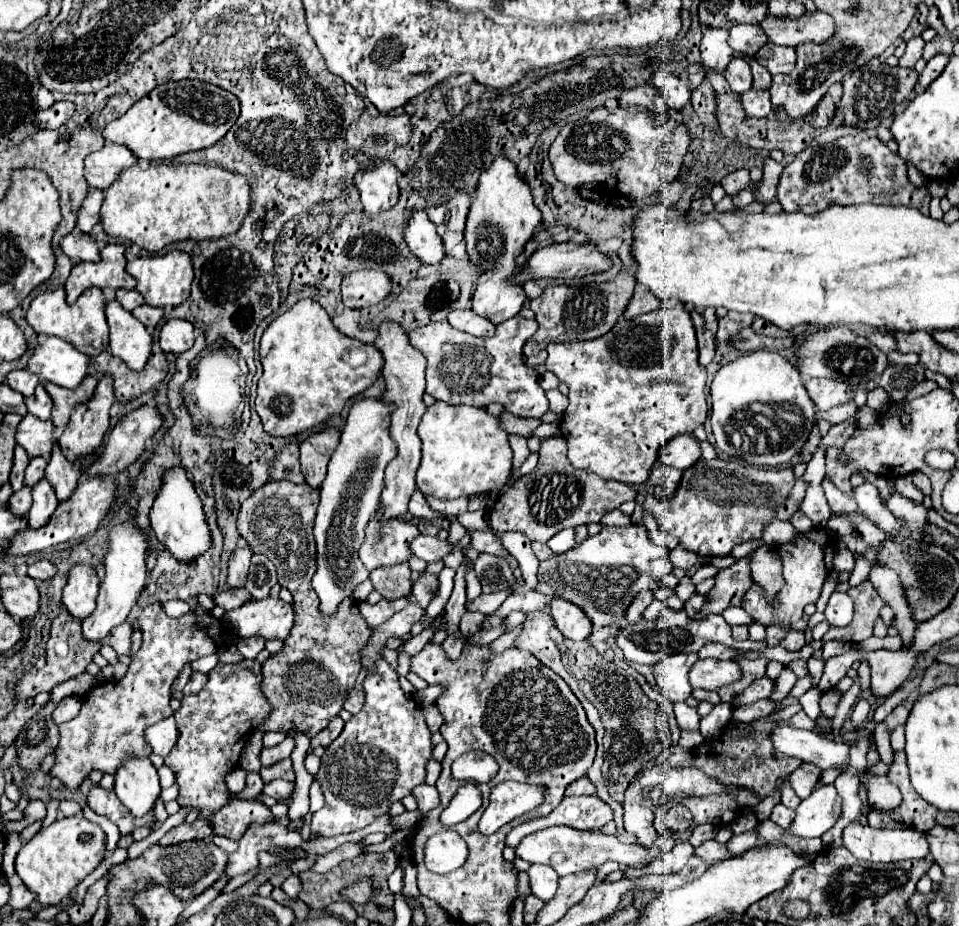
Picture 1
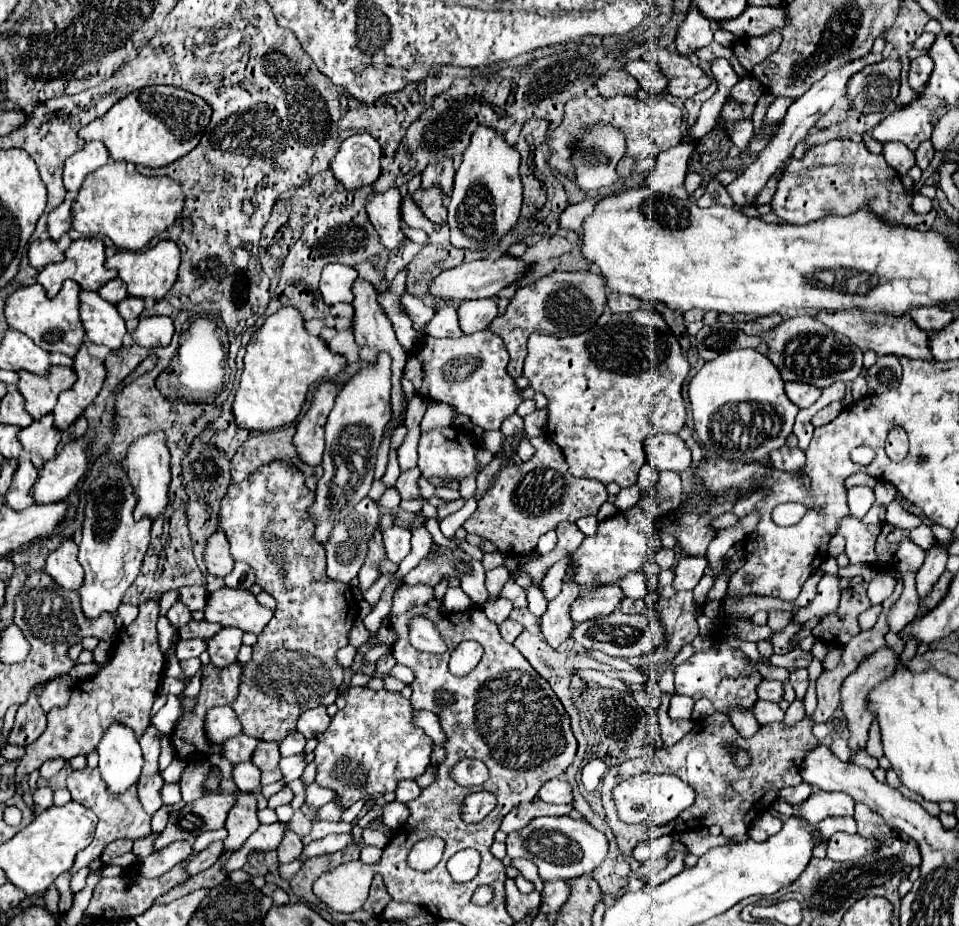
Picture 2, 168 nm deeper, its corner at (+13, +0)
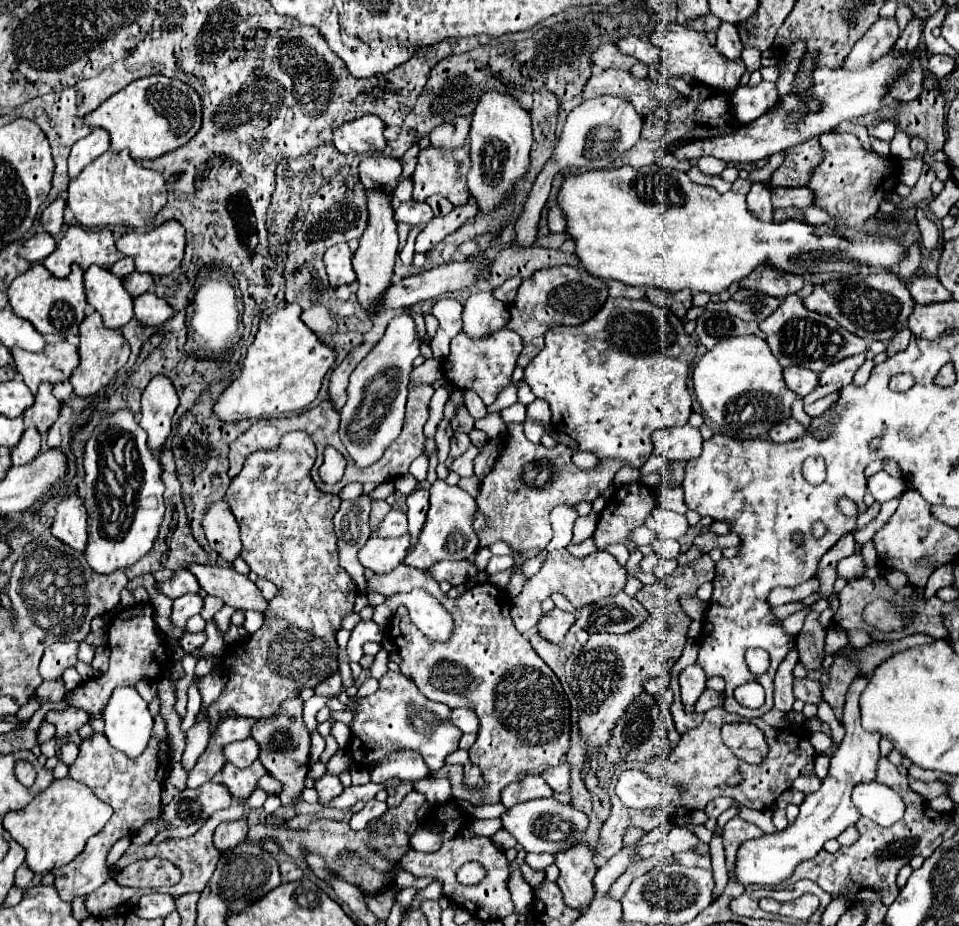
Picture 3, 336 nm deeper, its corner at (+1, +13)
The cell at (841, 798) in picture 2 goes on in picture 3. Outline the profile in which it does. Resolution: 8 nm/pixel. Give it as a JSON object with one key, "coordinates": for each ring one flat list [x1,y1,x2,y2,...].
{"coordinates":[[859,783,853,789,853,803,863,817,883,827,897,823,905,813,901,797,881,783]]}

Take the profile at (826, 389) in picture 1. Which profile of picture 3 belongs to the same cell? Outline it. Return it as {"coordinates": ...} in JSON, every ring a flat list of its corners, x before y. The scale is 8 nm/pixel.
{"coordinates":[[805,367,783,369,783,375,785,375,785,383,789,385,789,389,801,397,809,395,817,387,817,373,809,371]]}

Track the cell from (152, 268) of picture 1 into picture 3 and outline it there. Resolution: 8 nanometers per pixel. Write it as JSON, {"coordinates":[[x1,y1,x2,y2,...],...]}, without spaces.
{"coordinates":[[167,221,147,233,127,233,117,241,117,249,133,257,135,269,151,275,171,275,185,255,185,227]]}

